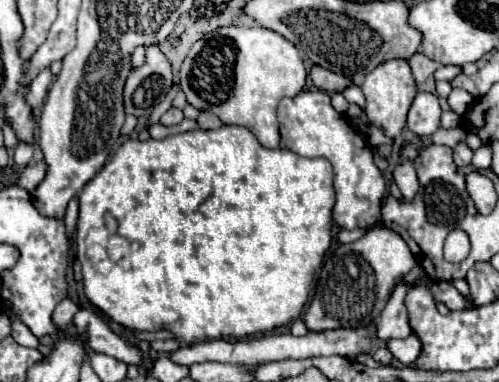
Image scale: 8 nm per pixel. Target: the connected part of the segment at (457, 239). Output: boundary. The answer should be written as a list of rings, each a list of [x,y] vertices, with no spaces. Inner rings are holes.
[[[451,231],[444,244],[444,259],[459,263],[468,257],[470,251],[470,241],[464,231]]]

